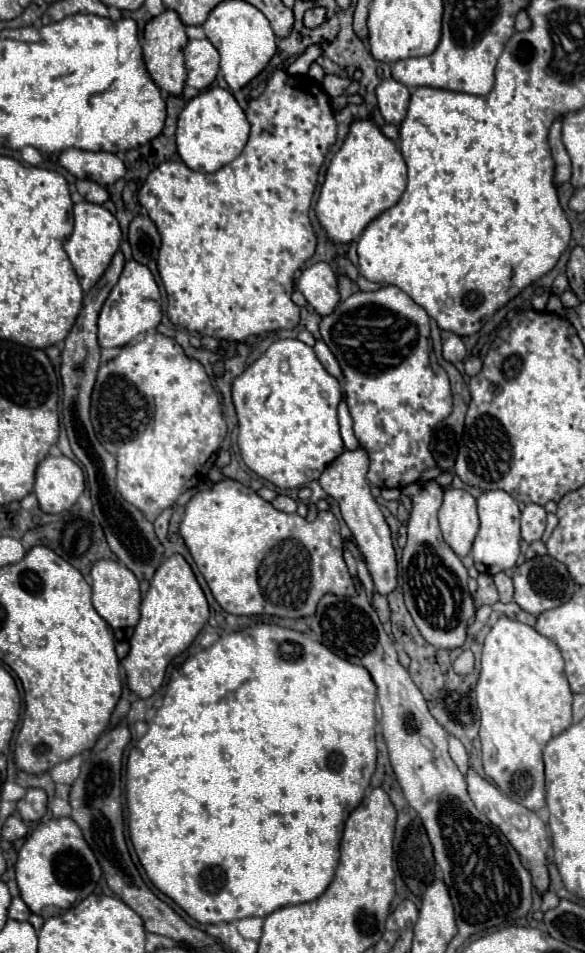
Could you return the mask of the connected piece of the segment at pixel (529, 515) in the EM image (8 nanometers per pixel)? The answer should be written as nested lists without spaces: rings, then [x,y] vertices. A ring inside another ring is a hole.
[[[526,505],[526,509],[522,511],[522,539],[526,543],[538,541],[546,529],[546,511],[540,505]]]

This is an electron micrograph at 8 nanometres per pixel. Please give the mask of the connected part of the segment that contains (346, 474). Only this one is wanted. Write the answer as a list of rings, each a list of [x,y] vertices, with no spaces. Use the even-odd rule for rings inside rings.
[[[356,449],[356,451],[344,451],[342,455],[338,455],[334,459],[334,463],[320,475],[320,485],[322,489],[334,497],[340,505],[340,513],[344,523],[348,525],[350,533],[354,535],[360,553],[366,559],[368,571],[374,579],[374,587],[380,595],[388,595],[396,589],[398,583],[398,567],[396,567],[396,551],[392,545],[392,533],[390,527],[378,507],[378,503],[374,501],[372,493],[370,493],[370,485],[366,481],[366,473],[368,473],[368,455],[364,455],[364,449]]]

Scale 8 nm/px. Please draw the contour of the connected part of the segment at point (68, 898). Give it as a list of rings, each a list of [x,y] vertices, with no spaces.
[[[70,817],[40,823],[18,851],[16,881],[20,887],[20,897],[32,913],[44,919],[66,911],[80,899],[86,899],[94,891],[100,875],[102,871],[92,855],[92,849],[84,843],[80,827],[76,827]]]

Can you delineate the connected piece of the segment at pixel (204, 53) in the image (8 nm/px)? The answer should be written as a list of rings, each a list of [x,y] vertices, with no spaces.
[[[208,39],[188,41],[184,49],[188,79],[186,85],[196,87],[198,91],[206,89],[218,75],[218,51]]]

